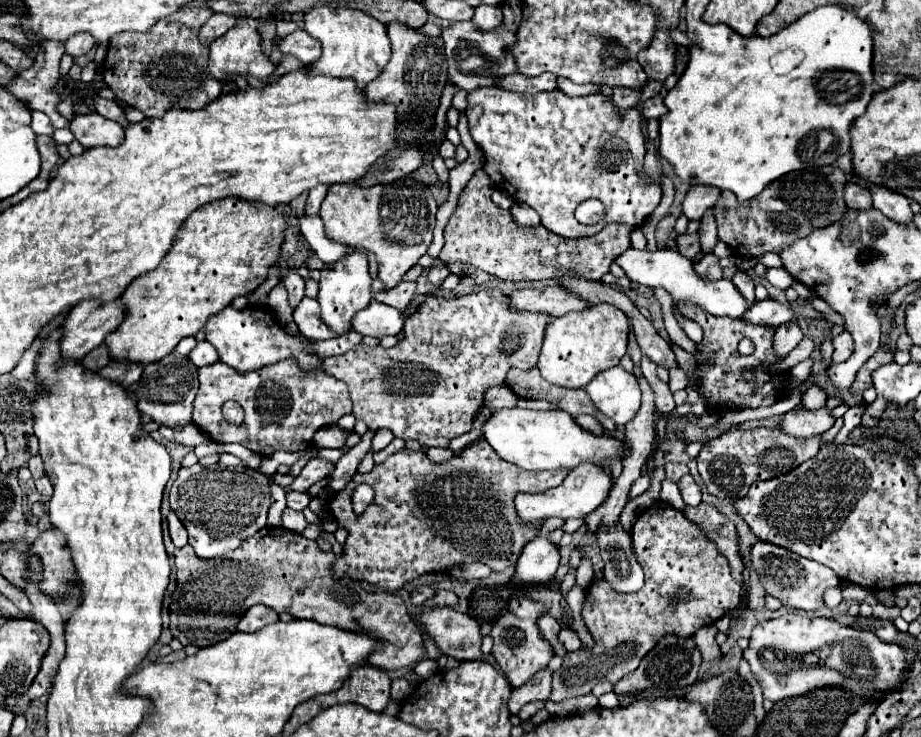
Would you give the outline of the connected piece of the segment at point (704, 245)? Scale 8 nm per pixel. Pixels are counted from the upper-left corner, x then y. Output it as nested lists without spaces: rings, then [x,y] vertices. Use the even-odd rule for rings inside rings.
[[[713,210],[707,212],[707,216],[703,216],[701,226],[699,226],[699,242],[701,242],[701,254],[707,256],[713,252],[713,246],[717,244],[717,226],[715,226],[715,218],[713,218]]]

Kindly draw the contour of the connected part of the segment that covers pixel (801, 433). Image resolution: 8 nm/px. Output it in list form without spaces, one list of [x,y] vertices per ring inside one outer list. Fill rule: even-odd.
[[[827,408],[821,410],[791,410],[781,414],[779,420],[779,430],[787,432],[789,436],[799,436],[799,438],[811,438],[817,436],[833,426],[833,418]]]

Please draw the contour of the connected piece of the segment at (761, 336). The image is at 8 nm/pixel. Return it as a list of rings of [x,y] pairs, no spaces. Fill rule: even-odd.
[[[677,304],[681,314],[699,322],[703,328],[703,342],[697,346],[701,352],[699,358],[699,368],[697,368],[697,384],[703,396],[707,396],[709,400],[709,408],[757,408],[757,406],[771,406],[781,398],[783,392],[783,384],[785,384],[785,376],[779,374],[769,374],[761,368],[757,368],[761,362],[775,362],[779,360],[771,348],[773,344],[773,334],[775,328],[773,326],[753,326],[747,324],[739,318],[717,318],[711,316],[707,312],[703,312],[701,308],[693,306],[693,304]],[[741,338],[749,338],[755,344],[755,352],[749,356],[739,354],[737,344]],[[755,368],[755,380],[747,382],[745,380],[745,372]]]

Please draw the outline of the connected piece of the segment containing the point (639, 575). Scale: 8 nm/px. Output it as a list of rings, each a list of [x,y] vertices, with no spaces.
[[[617,524],[615,528],[599,528],[597,542],[605,562],[603,578],[621,594],[637,592],[643,586],[643,570],[631,550],[631,538]]]

